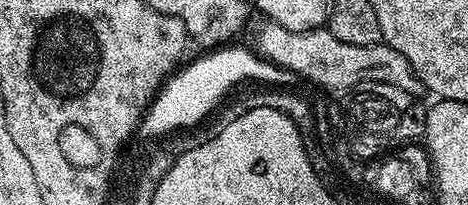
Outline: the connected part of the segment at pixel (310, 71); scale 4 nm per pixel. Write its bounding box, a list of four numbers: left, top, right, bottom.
[257,22,426,97]

